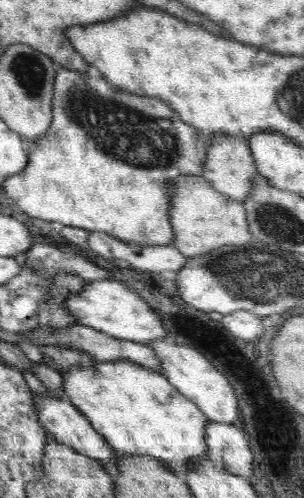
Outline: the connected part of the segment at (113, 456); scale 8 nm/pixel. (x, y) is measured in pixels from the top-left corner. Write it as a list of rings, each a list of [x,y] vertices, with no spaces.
[[[34,394],[35,408],[37,408],[37,418],[39,423],[53,438],[57,438],[62,444],[72,447],[75,451],[97,459],[105,465],[109,465],[113,460],[117,460],[119,455],[107,443],[107,440],[101,434],[95,431],[95,428],[89,422],[89,418],[83,415],[68,399],[51,398],[48,396],[39,396]]]

